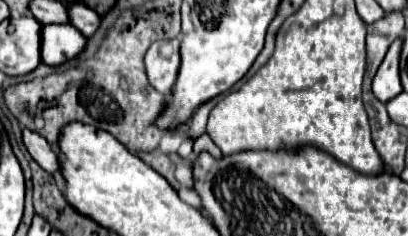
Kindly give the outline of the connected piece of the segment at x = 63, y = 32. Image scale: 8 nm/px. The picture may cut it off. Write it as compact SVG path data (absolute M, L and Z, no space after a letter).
M45 25L43 27L43 63L57 67L75 59L87 47L87 37L73 25Z

